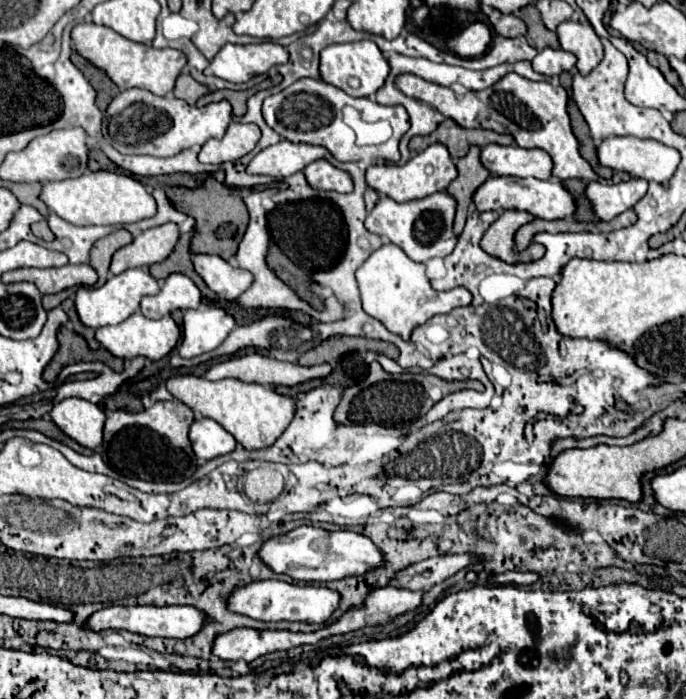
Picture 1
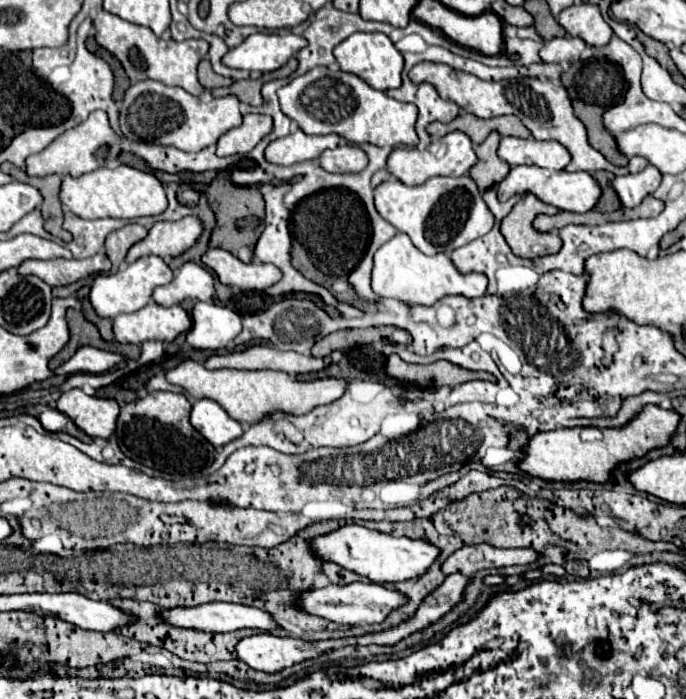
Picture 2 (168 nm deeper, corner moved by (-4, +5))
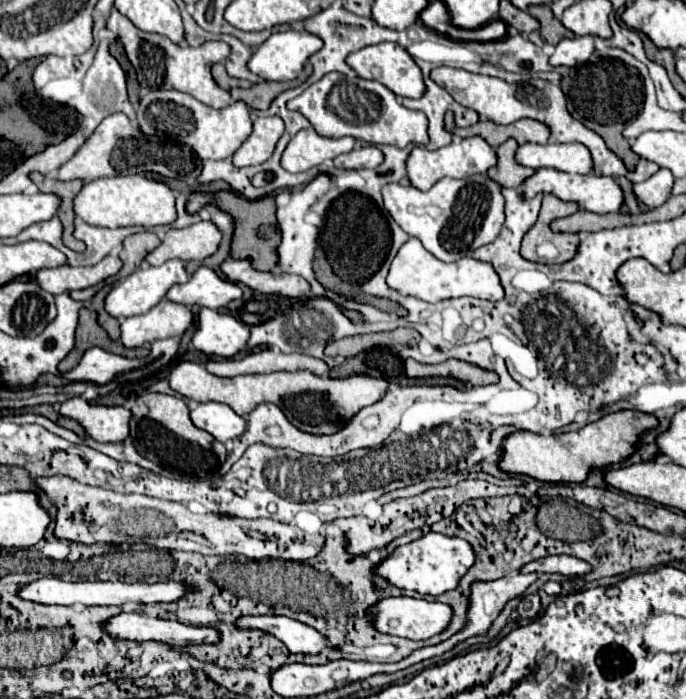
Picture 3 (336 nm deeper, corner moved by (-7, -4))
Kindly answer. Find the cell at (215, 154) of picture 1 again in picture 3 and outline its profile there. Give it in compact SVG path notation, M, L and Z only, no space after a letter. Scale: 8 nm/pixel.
M259 117L253 123L251 135L245 139L245 143L233 153L231 161L237 167L247 167L247 165L259 165L267 161L283 135L283 121L279 117Z

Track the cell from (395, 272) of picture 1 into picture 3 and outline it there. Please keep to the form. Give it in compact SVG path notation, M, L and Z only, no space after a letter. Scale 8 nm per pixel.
M413 237L393 257L389 273L387 273L387 285L401 295L419 297L421 301L427 301L427 303L437 303L443 299L465 297L465 295L487 299L487 301L499 301L505 295L499 283L499 277L489 263L475 261L471 257L461 257L459 261L443 263L435 259L429 251L425 251L425 247Z

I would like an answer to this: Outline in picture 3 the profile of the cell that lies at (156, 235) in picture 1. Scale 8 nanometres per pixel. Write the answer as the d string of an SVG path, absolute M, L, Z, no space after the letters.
M199 221L185 229L171 229L161 245L145 257L145 261L149 265L161 265L169 259L201 261L217 251L219 241L221 231L211 221Z

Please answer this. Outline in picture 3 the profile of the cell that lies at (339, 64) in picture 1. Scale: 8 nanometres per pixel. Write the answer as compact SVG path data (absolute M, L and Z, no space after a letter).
M377 43L377 45L367 45L359 51L353 51L347 57L347 65L361 77L361 79L373 79L383 83L387 89L391 89L395 95L399 97L409 97L409 99L417 99L423 95L425 85L423 85L423 77L421 77L421 69L415 65L415 61L411 59L411 55L399 47L397 43Z

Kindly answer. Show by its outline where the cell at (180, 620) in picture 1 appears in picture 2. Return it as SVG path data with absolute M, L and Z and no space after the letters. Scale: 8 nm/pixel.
M228 602L162 610L162 616L168 624L174 624L178 628L196 628L204 632L230 632L236 628L260 628L272 632L278 628L278 622L274 622L266 612Z

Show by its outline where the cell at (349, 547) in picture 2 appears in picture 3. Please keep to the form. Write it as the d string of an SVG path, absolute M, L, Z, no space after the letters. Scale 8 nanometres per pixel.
M427 533L419 537L417 541L411 541L407 545L397 547L387 559L383 559L373 573L395 585L397 589L411 589L423 595L441 595L445 591L451 591L457 587L457 581L461 575L473 565L475 555L467 541L459 537L447 537L439 533Z

